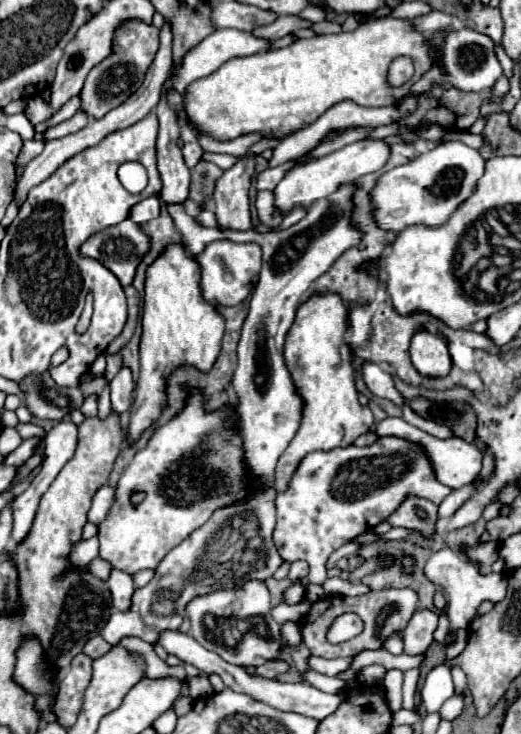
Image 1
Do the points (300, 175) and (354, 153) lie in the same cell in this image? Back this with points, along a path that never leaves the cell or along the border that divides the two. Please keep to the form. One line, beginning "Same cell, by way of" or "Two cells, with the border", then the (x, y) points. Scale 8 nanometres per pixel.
Same cell, by way of (318, 182)

